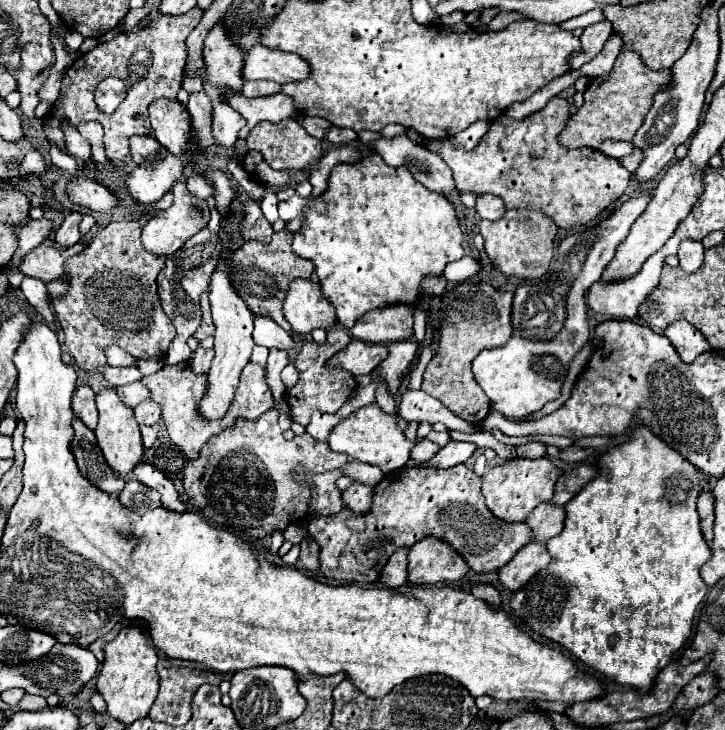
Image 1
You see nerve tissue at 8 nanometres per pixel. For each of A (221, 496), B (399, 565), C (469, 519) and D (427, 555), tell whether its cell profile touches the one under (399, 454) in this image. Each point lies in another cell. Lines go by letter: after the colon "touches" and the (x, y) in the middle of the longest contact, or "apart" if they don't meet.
A: touches (336, 451)
B: apart
C: touches (393, 470)
D: apart

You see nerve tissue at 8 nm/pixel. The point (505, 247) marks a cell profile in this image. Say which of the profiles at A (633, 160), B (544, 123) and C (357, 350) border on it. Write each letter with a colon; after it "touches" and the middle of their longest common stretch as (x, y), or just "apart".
A: apart
B: touches (539, 211)
C: apart

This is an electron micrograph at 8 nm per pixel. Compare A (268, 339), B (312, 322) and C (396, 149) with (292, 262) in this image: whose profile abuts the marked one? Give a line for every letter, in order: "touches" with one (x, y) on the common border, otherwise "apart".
A: touches (276, 323)
B: touches (283, 303)
C: apart

